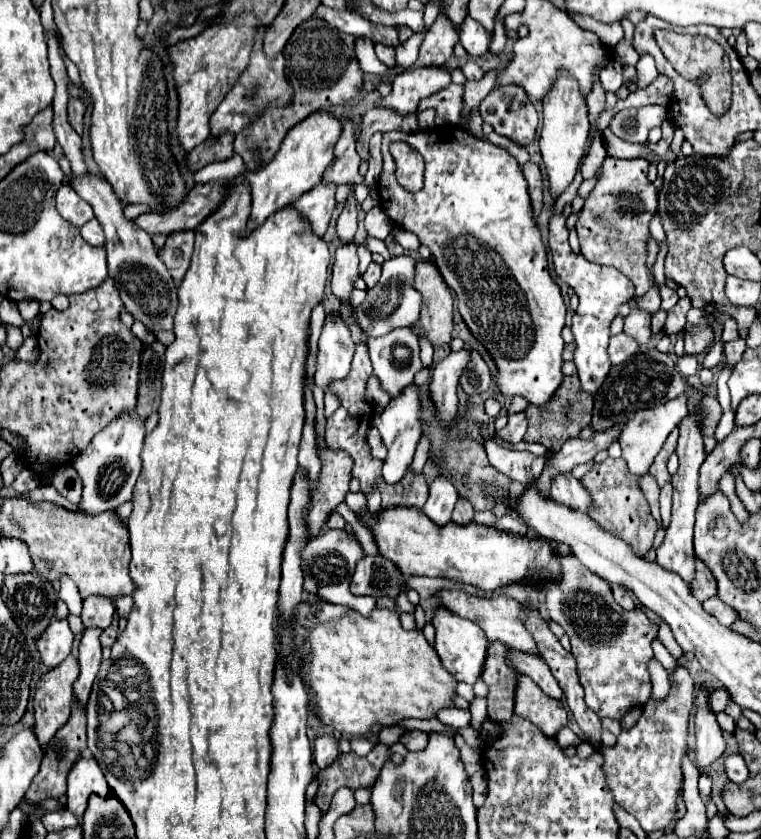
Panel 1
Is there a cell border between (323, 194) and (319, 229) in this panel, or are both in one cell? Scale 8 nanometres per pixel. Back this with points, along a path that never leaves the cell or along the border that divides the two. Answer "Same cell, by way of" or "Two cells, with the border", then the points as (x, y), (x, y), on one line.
Same cell, by way of (320, 212)

